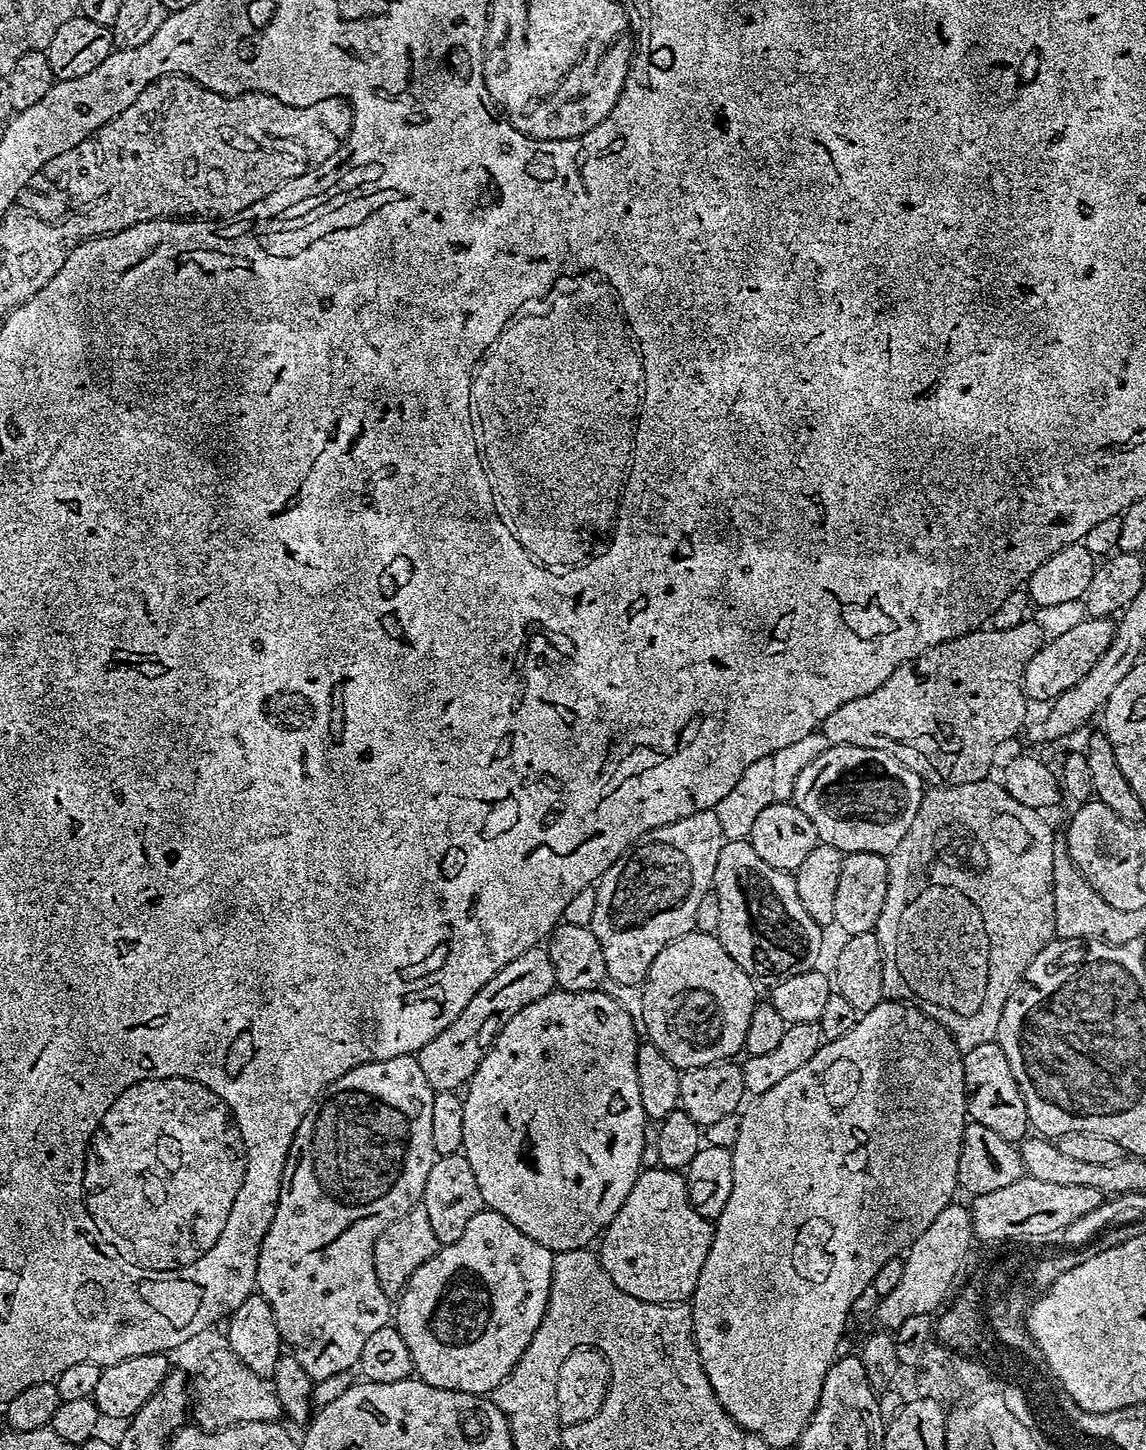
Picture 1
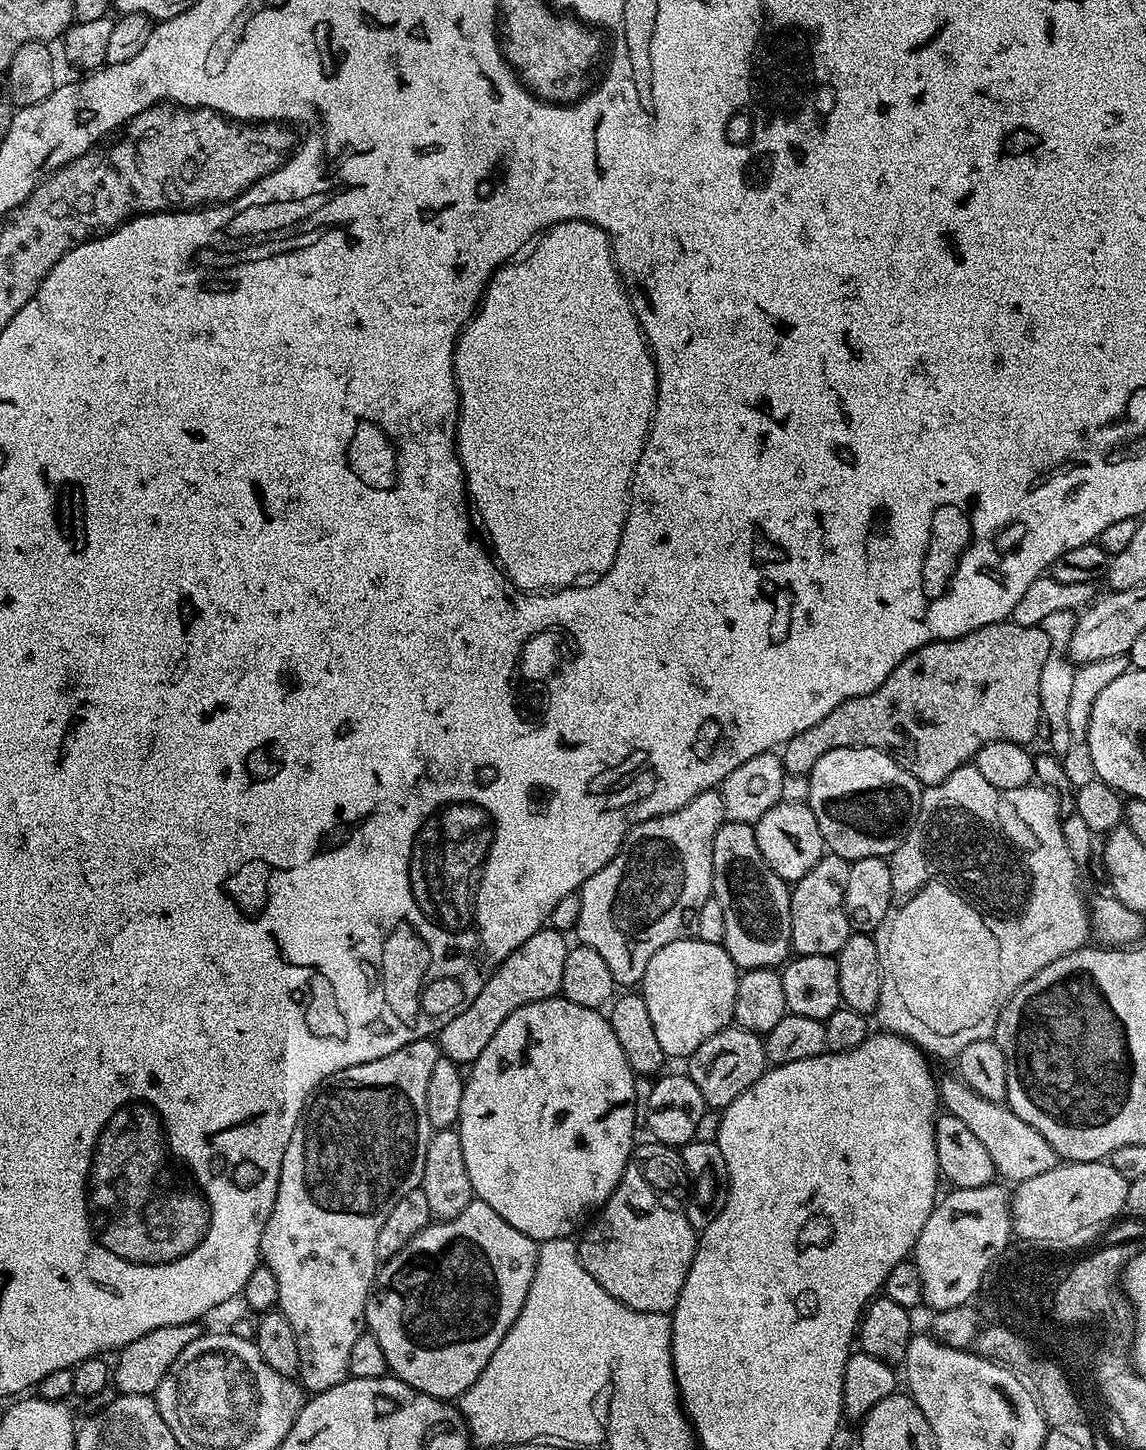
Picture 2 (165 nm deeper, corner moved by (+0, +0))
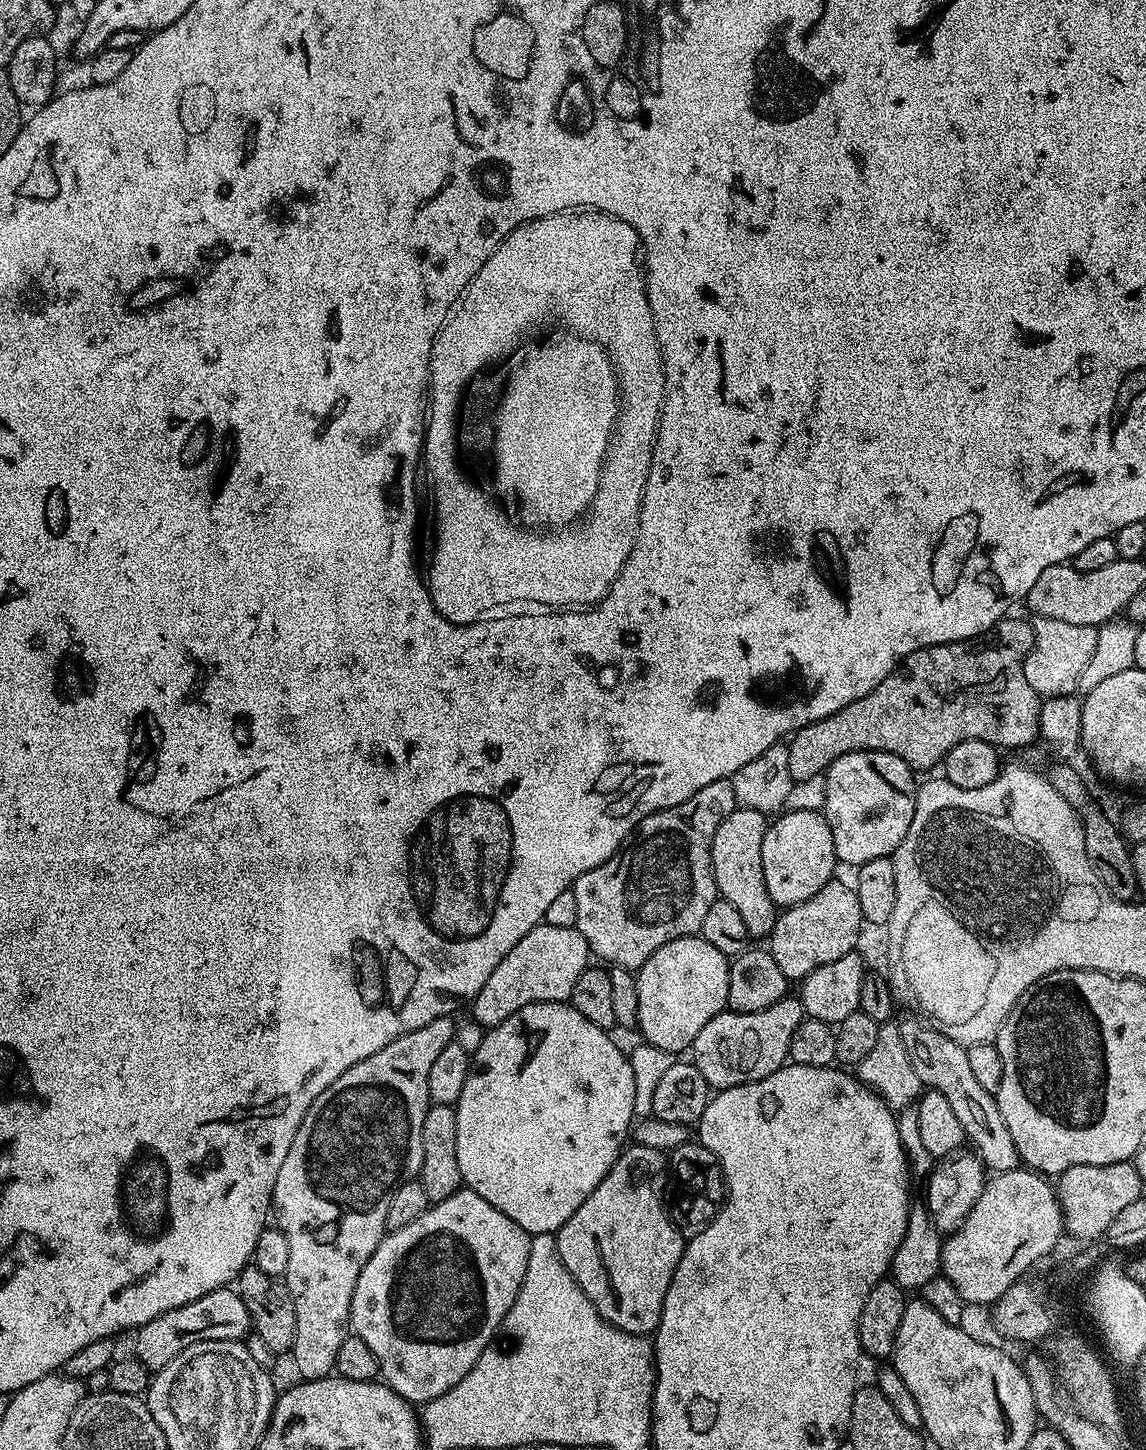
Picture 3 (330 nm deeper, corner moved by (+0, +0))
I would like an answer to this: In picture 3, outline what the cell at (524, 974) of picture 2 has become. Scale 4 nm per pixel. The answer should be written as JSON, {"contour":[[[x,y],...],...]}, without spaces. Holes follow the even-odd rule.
{"contour":[[[541,922],[537,928],[530,930],[502,962],[490,974],[486,986],[470,1001],[472,1016],[481,1024],[481,1029],[497,1028],[510,1014],[522,1010],[527,1004],[567,1001],[571,997],[578,978],[589,967],[590,949],[586,938],[575,928],[552,926]]]}

